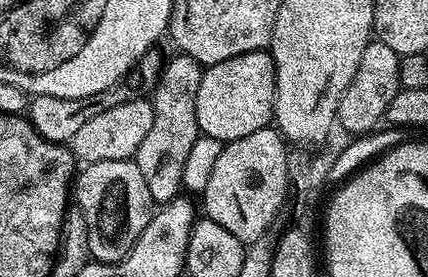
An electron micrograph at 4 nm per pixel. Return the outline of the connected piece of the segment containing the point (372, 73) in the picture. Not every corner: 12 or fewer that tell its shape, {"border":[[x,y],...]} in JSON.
{"border":[[377,37],[338,106],[350,137],[373,132],[401,91],[402,56]]}

